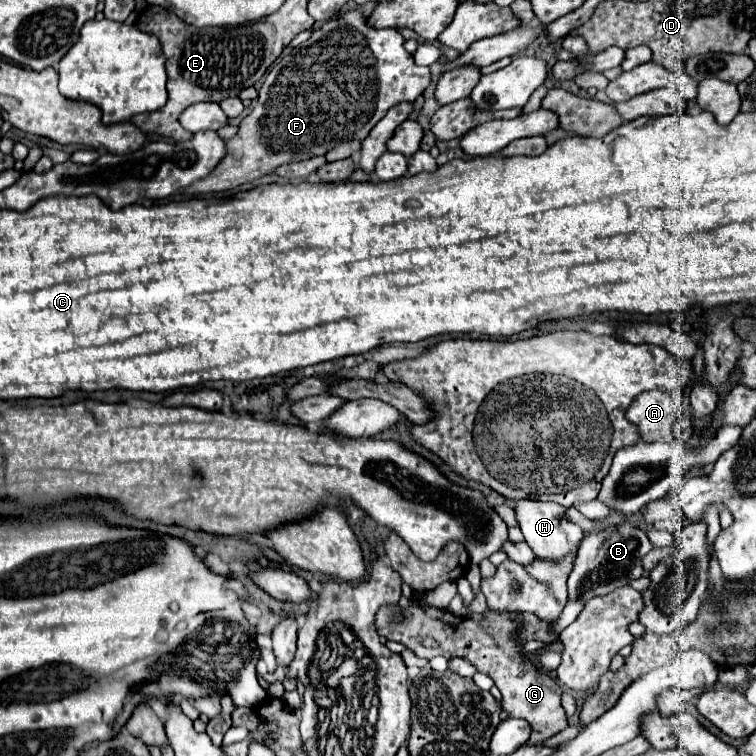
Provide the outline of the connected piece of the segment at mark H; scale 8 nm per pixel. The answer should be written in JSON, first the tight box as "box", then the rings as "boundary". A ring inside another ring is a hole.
{"box":[514,499,584,559],"boundary":[[[524,499],[524,501],[514,501],[514,513],[516,513],[518,527],[522,529],[524,539],[530,545],[530,549],[536,553],[536,557],[542,557],[542,559],[564,557],[566,553],[576,551],[584,537],[584,531],[578,525],[566,521],[564,507],[560,507],[560,505]]]}

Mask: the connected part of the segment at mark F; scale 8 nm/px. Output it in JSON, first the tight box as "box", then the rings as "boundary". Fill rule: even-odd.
{"box":[180,9,430,195],"boundary":[[[358,9],[346,11],[318,27],[296,55],[286,49],[272,63],[252,113],[242,119],[238,133],[226,141],[224,159],[208,177],[188,185],[180,193],[196,195],[234,189],[284,163],[326,155],[334,145],[344,141],[362,141],[388,109],[404,101],[414,103],[428,83],[430,71],[414,63],[412,55],[404,49],[404,37],[398,29],[374,29]],[[318,61],[332,63],[332,71],[316,77],[312,65]],[[350,73],[352,81],[348,79]],[[328,79],[334,79],[338,93],[342,91],[344,95],[334,97],[336,93],[326,85]]]}

